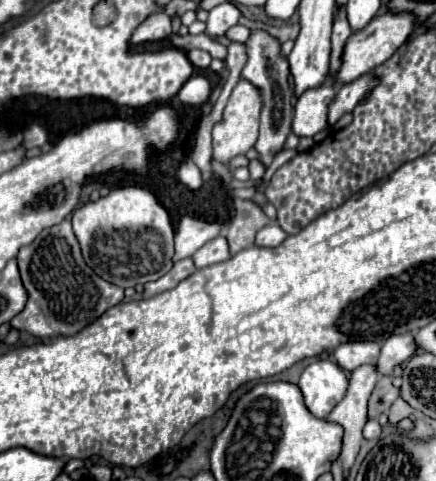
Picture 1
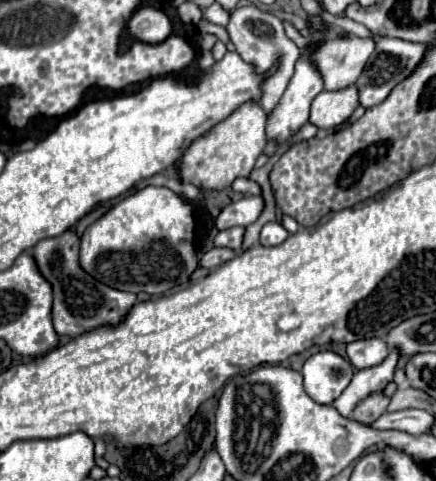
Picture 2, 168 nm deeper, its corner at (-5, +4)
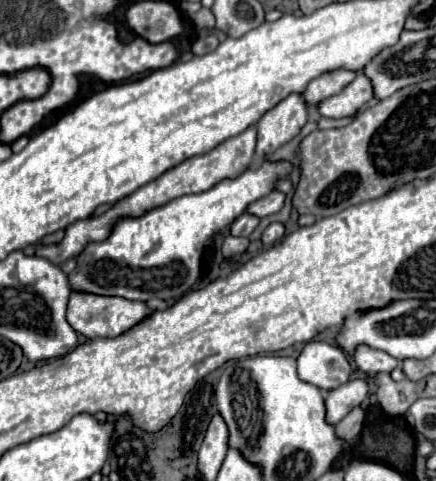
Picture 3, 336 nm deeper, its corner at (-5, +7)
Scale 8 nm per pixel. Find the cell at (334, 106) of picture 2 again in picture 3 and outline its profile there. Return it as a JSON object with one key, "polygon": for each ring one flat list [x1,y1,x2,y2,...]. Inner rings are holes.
{"polygon":[[359,72,357,78,349,86,345,86,339,94,325,98,317,106,317,112,325,118,347,118,353,116,371,98,373,98,373,86,369,78,363,72]]}

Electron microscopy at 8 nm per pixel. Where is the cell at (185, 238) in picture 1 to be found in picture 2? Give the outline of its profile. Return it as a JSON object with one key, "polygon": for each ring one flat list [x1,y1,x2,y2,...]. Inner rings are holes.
{"polygon":[[245,195,243,199,221,209,221,213,217,217,217,229,223,231,223,229,235,227,235,225,247,227,257,221,263,207,265,207,265,199,261,195]]}

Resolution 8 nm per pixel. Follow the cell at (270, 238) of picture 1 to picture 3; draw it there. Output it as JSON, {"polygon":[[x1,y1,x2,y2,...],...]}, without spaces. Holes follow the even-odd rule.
{"polygon":[[273,222,273,224,269,224,269,226,265,228,265,232,263,232,263,238,261,238,263,248,273,246,273,244,279,242,283,236,285,236,285,228,283,228,281,222]]}

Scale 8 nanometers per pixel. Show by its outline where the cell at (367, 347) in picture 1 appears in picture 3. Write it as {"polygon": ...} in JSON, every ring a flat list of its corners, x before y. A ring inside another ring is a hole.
{"polygon":[[359,344,359,348,355,348,353,352,353,362,357,364,357,368,361,372,365,372,367,376,379,374,379,372,391,372,399,362,389,356,383,350,375,350,367,344]]}

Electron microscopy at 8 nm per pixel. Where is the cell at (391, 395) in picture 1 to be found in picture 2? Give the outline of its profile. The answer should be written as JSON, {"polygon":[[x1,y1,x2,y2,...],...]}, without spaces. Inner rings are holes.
{"polygon":[[383,393,369,395,367,399,363,399,363,403,359,403,359,407,355,407,355,411,351,413,351,417,357,423,371,425,375,419,379,419,387,411,387,405,389,405,389,399]]}

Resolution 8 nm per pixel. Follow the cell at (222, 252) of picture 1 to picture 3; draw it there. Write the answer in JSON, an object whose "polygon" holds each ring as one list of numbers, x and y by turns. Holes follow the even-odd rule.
{"polygon":[[241,214,229,228,229,234,231,236,249,236,259,224,259,218,257,216,251,216,251,214]]}

